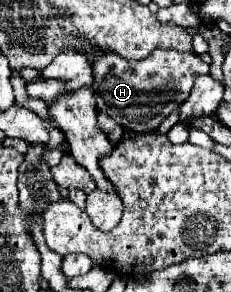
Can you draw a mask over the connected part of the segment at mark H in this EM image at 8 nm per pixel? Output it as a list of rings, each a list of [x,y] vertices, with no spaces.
[[[158,50],[152,52],[146,60],[124,60],[114,52],[108,52],[106,56],[98,56],[96,64],[92,66],[94,70],[94,98],[96,98],[96,110],[106,112],[112,116],[122,128],[132,130],[132,132],[154,132],[164,118],[168,118],[190,94],[190,88],[194,86],[194,76],[196,74],[208,74],[210,66],[202,62],[200,56],[192,52],[176,52],[176,50]]]

